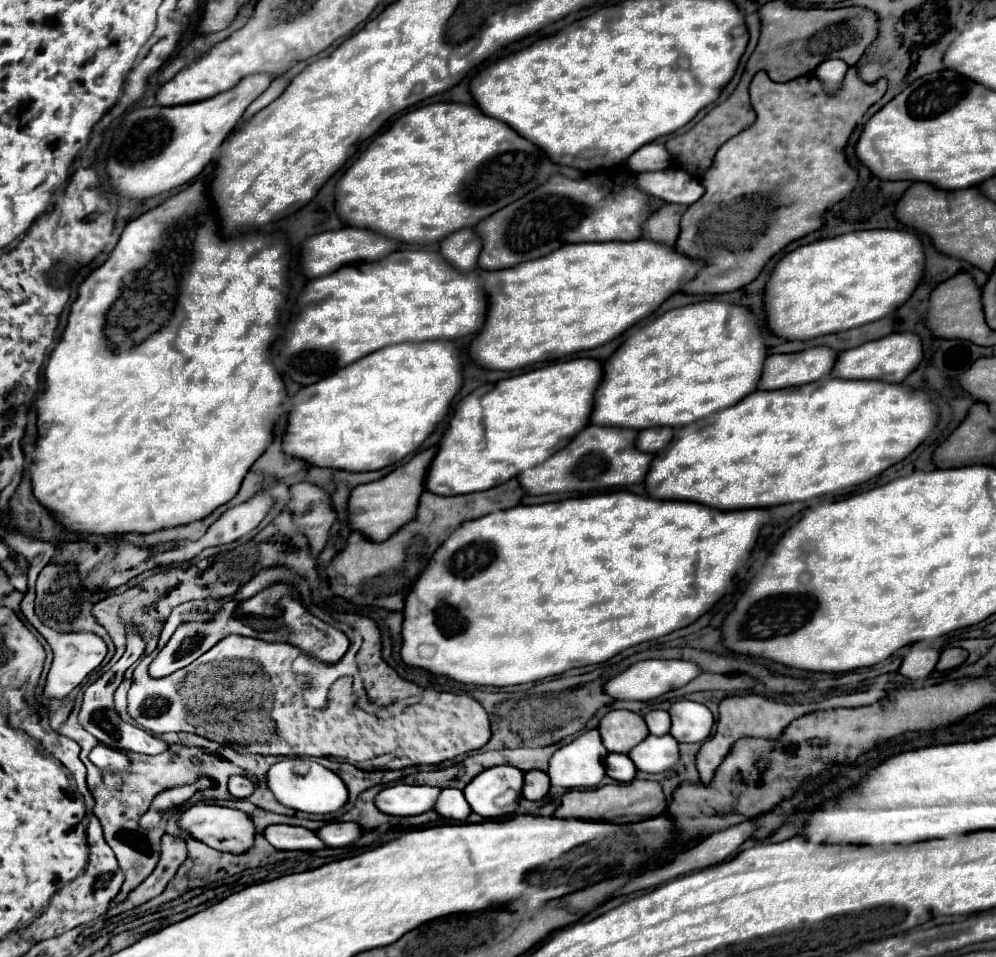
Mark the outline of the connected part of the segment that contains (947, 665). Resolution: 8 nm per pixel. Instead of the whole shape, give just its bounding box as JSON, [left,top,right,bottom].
[937,649,967,671]

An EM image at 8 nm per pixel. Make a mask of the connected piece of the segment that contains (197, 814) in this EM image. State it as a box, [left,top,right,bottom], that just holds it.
[177,803,255,853]

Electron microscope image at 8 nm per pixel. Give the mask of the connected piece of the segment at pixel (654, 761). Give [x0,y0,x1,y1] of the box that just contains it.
[627,735,679,773]

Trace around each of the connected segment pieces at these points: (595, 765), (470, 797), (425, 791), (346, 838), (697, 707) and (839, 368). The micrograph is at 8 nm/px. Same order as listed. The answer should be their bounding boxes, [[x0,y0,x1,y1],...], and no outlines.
[[547,731,607,789],[463,765,523,817],[375,785,439,815],[315,823,361,847],[669,701,713,743],[831,333,921,383]]

